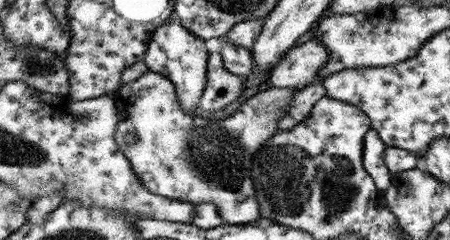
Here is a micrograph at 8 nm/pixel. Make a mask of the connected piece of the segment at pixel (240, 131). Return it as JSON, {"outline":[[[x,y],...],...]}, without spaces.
{"outline":[[[148,70],[135,82],[126,83],[116,97],[116,104],[120,114],[120,123],[117,127],[116,140],[120,149],[125,152],[125,156],[129,158],[129,161],[133,165],[134,172],[137,177],[141,179],[141,184],[150,191],[160,195],[162,197],[168,197],[170,199],[189,202],[192,205],[196,204],[211,204],[217,206],[217,209],[221,212],[223,218],[227,224],[250,224],[255,223],[261,219],[260,203],[256,199],[256,191],[254,190],[254,184],[251,181],[252,177],[252,160],[254,155],[257,155],[258,148],[262,147],[262,144],[266,143],[266,140],[270,139],[270,136],[274,135],[274,132],[278,131],[278,120],[282,119],[282,116],[286,116],[286,112],[289,111],[292,102],[292,96],[298,92],[298,90],[304,87],[296,87],[296,89],[286,88],[268,88],[264,91],[260,90],[258,93],[253,93],[250,97],[244,97],[241,100],[241,106],[236,113],[226,117],[225,120],[221,120],[219,117],[208,118],[200,117],[200,115],[193,115],[185,113],[182,109],[180,98],[177,95],[177,89],[175,88],[174,82],[170,81],[169,77]]]}

